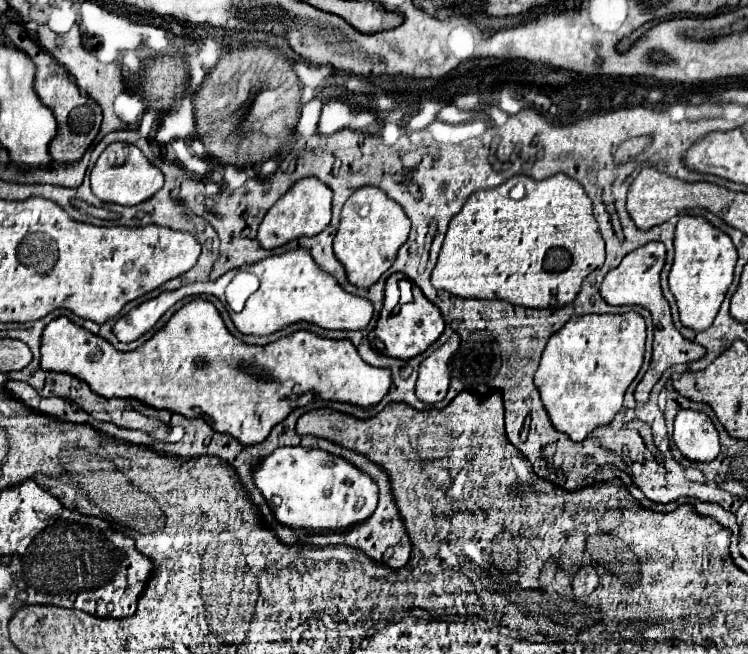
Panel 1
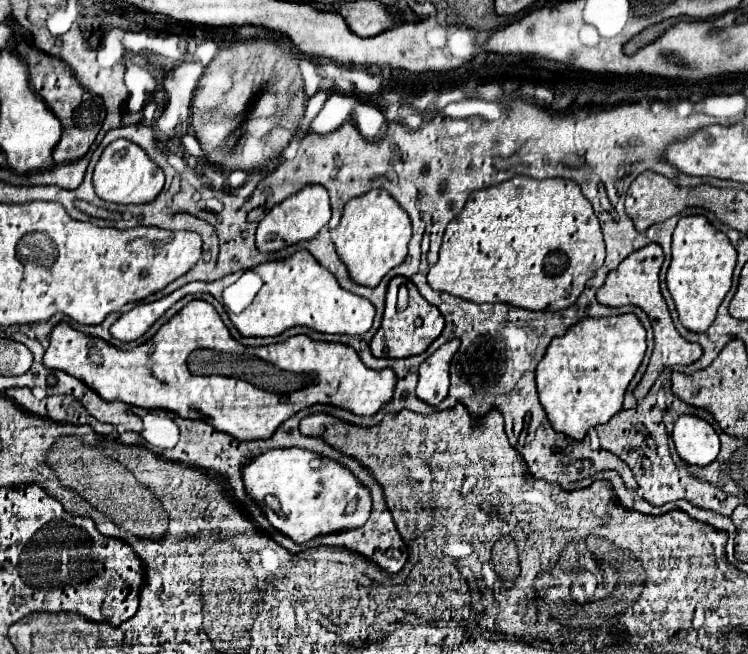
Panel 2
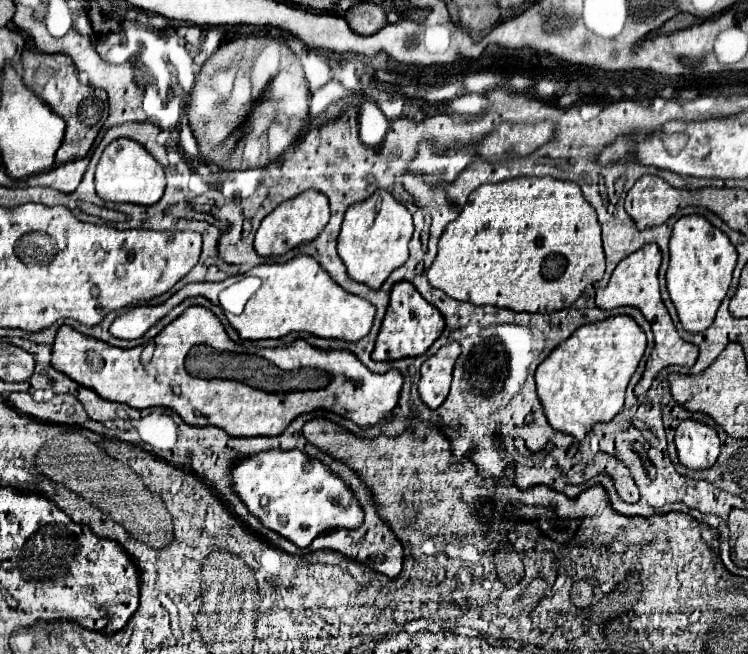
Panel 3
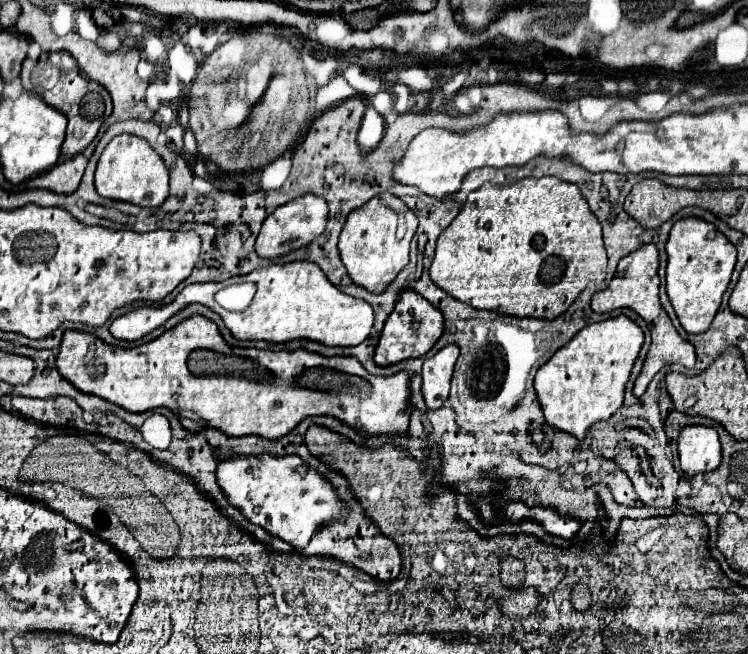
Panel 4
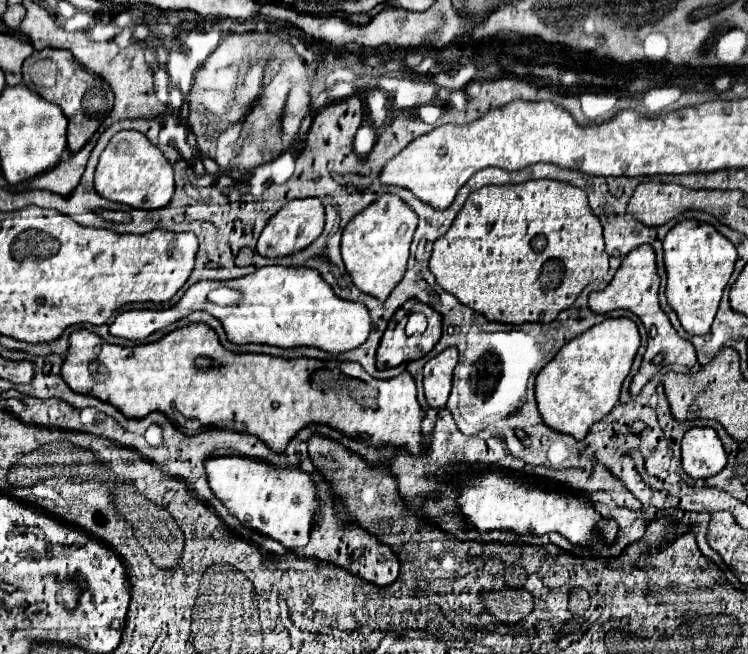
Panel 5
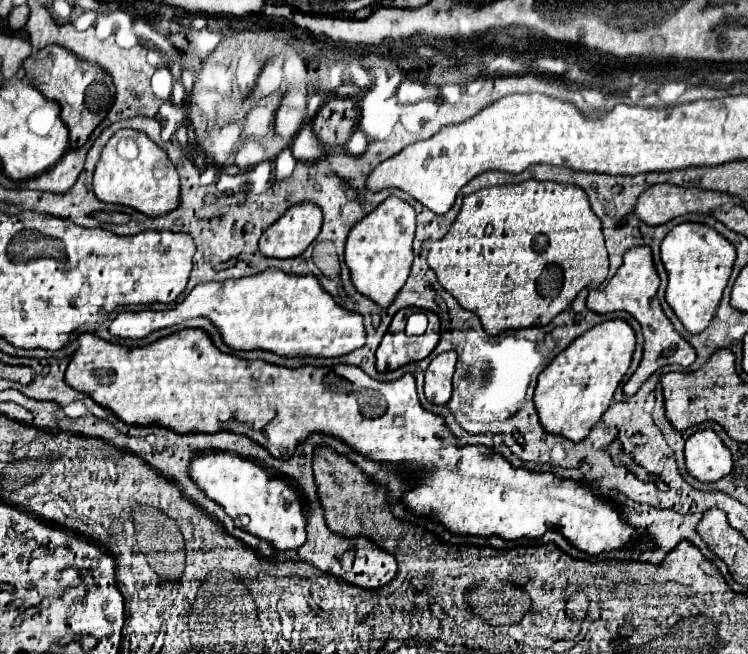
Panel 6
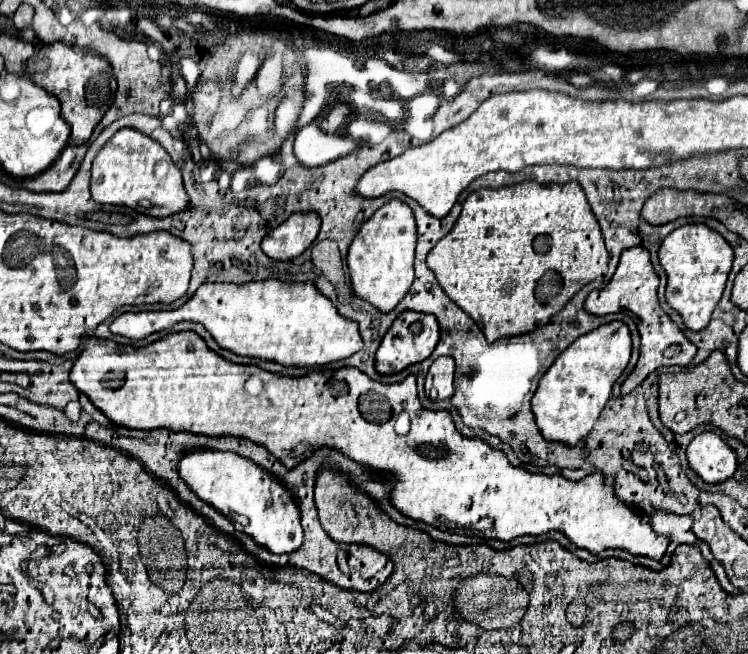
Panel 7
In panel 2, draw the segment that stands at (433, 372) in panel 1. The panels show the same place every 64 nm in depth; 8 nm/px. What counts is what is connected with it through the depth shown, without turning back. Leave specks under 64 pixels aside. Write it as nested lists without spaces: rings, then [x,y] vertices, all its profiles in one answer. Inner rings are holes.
[[[458,338],[448,340],[420,364],[420,378],[416,386],[416,396],[420,400],[436,406],[446,398],[450,386],[450,374],[448,374],[450,360],[458,348],[460,348]]]

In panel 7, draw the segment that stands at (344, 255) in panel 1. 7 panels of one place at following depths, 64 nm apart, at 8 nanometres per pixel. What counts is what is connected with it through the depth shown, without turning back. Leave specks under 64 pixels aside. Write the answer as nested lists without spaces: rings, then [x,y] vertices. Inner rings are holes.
[[[400,200],[386,202],[376,210],[358,230],[346,256],[350,282],[356,296],[364,298],[380,312],[390,312],[408,292],[414,280],[414,248],[416,248],[416,220],[408,204]]]

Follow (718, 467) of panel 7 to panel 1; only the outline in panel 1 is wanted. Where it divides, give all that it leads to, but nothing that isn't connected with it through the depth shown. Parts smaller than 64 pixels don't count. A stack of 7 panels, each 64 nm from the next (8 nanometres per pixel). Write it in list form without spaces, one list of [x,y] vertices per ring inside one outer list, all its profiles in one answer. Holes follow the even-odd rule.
[[[680,410],[674,420],[674,444],[684,458],[712,462],[720,452],[718,430],[704,412]]]

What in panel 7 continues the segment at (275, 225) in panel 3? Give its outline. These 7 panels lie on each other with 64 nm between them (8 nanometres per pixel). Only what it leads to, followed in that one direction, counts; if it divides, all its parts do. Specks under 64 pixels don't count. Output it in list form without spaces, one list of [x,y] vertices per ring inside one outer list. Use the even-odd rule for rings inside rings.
[[[316,212],[290,214],[280,226],[272,228],[262,240],[262,250],[276,260],[292,260],[300,256],[318,236],[320,216]]]

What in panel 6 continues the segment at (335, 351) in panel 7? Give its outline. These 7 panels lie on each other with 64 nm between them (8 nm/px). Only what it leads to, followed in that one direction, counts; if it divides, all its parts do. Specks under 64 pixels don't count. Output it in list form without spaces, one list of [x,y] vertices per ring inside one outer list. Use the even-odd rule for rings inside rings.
[[[268,268],[254,276],[226,282],[204,282],[190,290],[190,294],[172,310],[154,312],[122,312],[110,324],[110,334],[120,338],[144,338],[154,330],[180,324],[188,318],[210,318],[224,342],[234,350],[272,350],[280,356],[344,356],[364,346],[366,328],[364,316],[346,310],[320,286],[312,274],[296,276],[276,268]]]

